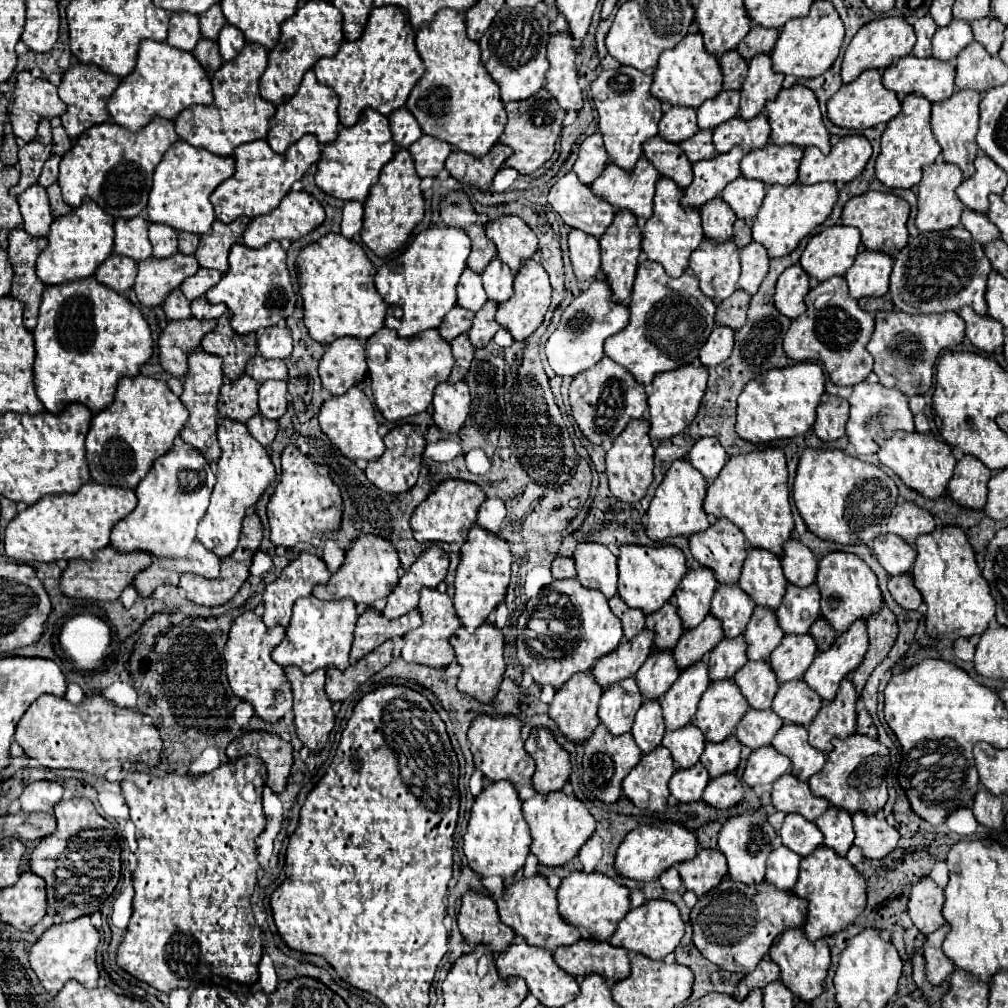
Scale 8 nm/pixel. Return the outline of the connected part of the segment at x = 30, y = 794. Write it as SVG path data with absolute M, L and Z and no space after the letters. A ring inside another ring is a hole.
M36 781L24 787L22 795L18 797L20 809L26 813L52 813L54 805L62 799L64 787L56 781Z

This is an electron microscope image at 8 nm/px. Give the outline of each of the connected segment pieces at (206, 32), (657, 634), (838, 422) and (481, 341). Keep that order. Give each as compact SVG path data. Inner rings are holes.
M216 3L214 7L210 7L206 13L200 15L200 31L202 31L202 37L204 37L204 39L216 41L220 29L222 29L224 25L226 25L226 19L224 19L222 9L220 9L218 3Z
M666 603L660 611L652 613L654 619L654 649L672 651L684 633L682 621L672 603Z
M826 395L826 401L818 405L818 415L812 431L820 441L834 441L844 437L846 421L848 421L848 401Z
M486 301L486 305L476 313L474 317L474 325L472 329L468 331L468 339L472 343L472 347L476 349L482 349L488 345L488 341L496 335L496 331L500 329L500 325L496 323L494 319L494 313L496 313L496 303L494 301Z

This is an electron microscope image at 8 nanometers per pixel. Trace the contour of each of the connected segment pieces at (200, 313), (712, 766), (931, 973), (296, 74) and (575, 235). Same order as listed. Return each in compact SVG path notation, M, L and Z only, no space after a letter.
M200 297L200 299L196 299L196 301L192 301L192 315L196 317L196 319L218 319L218 317L222 317L222 313L226 311L226 305L210 305L204 297Z
M730 735L724 743L706 743L700 763L706 767L710 779L732 773L740 765L742 745L734 735Z
M948 925L940 927L938 931L934 931L932 935L926 937L924 943L924 963L926 963L926 979L930 985L940 985L952 971L954 965L950 963L950 959L946 959L946 955L942 953L942 941L948 935Z
M308 1L304 7L296 11L292 19L286 19L282 23L282 35L278 45L268 53L268 67L264 75L260 77L260 93L262 99L274 103L276 107L280 103L286 103L298 87L308 69L314 67L314 63L322 57L334 57L338 53L340 45L344 41L342 35L342 13L324 1Z
M572 229L568 235L568 251L576 279L592 281L600 271L600 245L596 237L590 237L582 231Z

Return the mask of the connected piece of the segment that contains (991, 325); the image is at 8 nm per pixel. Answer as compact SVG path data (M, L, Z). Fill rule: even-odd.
M962 307L958 311L958 315L966 323L966 331L964 331L966 337L980 351L994 353L1004 343L1004 327L998 321L994 321L990 317L976 315L970 307Z

